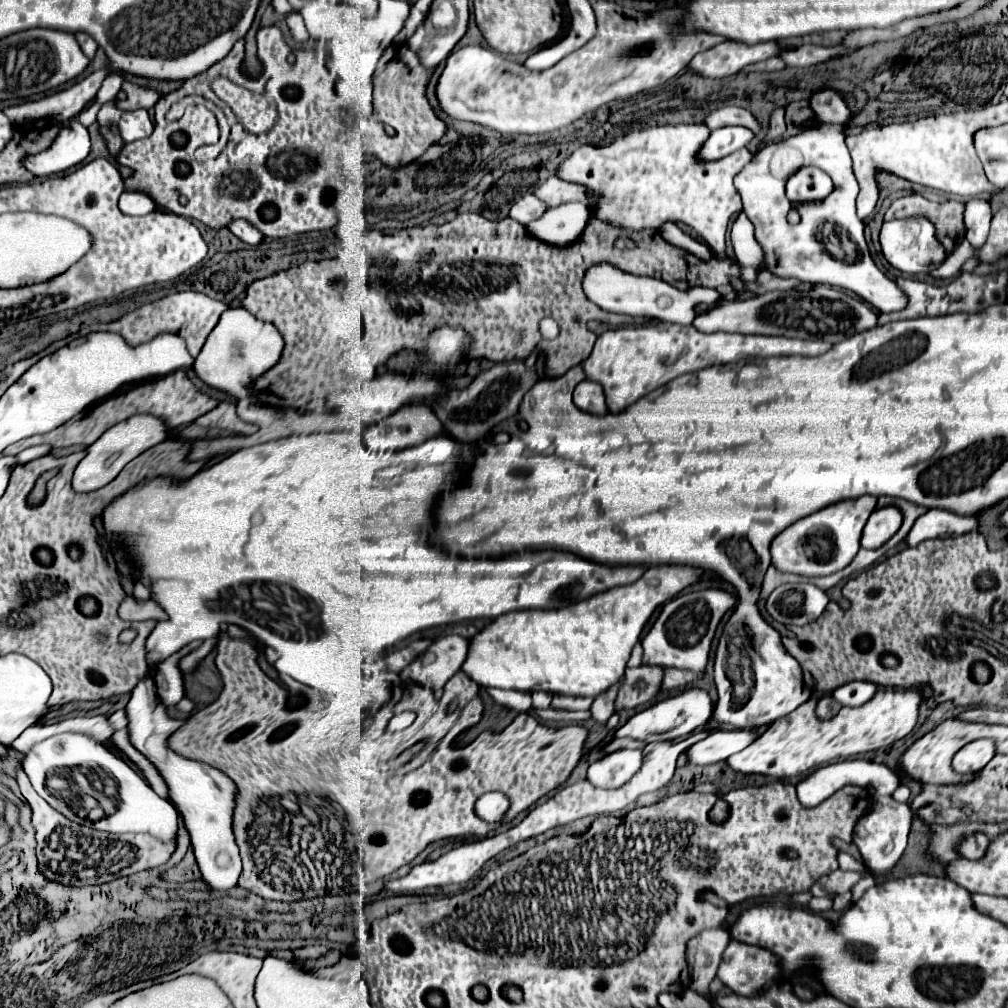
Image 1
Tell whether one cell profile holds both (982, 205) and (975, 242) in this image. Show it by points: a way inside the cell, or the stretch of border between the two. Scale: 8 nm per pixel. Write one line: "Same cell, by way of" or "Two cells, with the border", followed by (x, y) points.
Same cell, by way of (976, 241)

